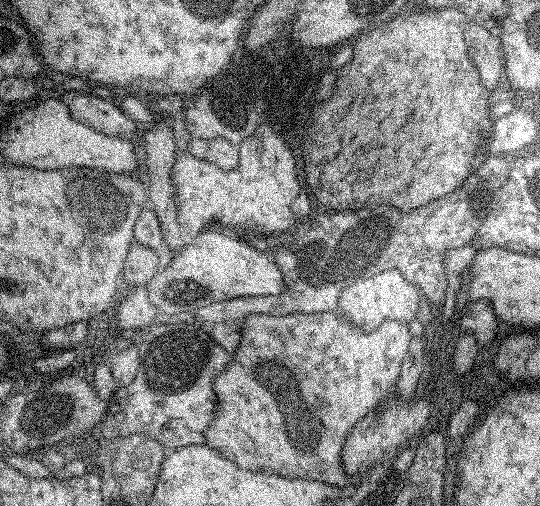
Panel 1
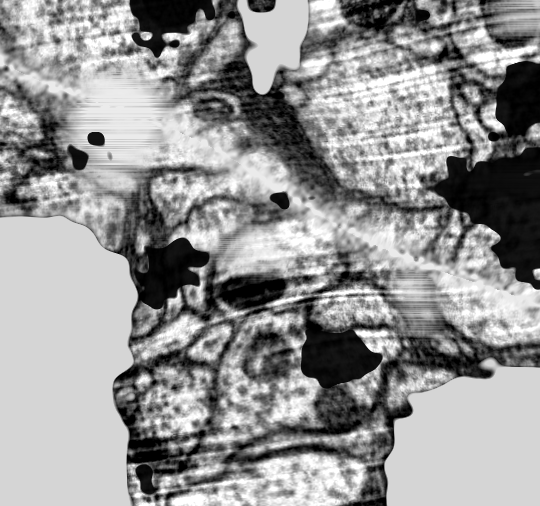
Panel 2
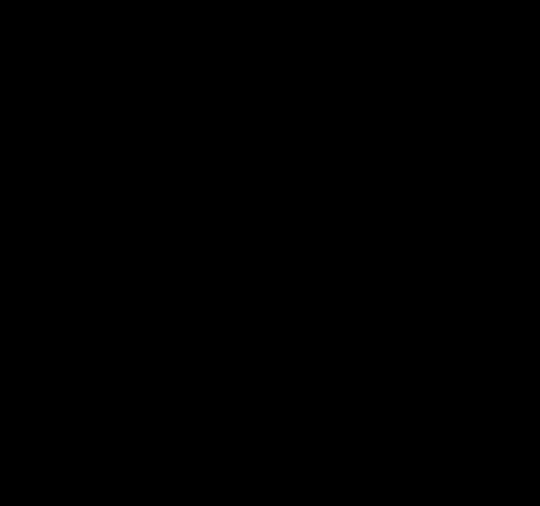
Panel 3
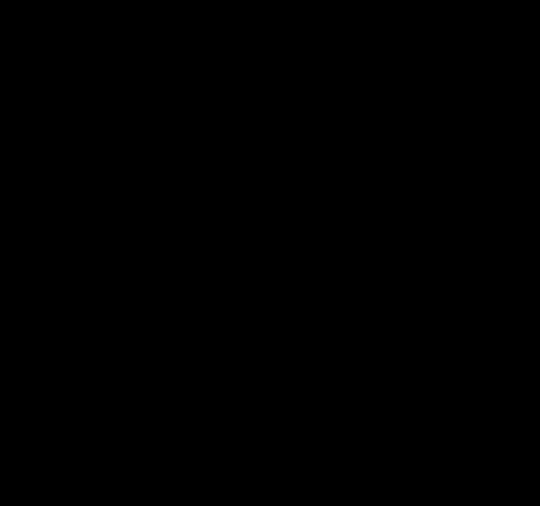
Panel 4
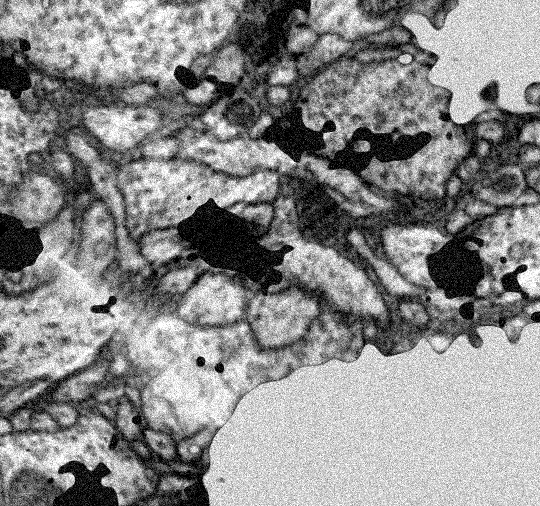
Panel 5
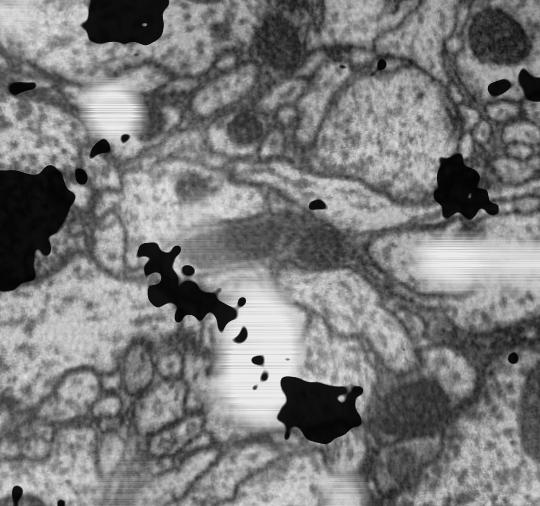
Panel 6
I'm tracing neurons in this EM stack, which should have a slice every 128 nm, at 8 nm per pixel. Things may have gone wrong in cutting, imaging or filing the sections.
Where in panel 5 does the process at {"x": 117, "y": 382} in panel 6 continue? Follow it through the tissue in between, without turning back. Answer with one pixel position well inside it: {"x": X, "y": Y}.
{"x": 120, "y": 367}

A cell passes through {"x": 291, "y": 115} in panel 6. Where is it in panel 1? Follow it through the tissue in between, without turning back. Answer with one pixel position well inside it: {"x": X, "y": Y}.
{"x": 325, "y": 86}

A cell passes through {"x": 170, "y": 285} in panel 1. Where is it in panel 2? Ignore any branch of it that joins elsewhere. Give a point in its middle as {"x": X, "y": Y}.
{"x": 289, "y": 262}

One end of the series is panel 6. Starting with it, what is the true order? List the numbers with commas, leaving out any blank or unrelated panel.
6, 5, 2, 1

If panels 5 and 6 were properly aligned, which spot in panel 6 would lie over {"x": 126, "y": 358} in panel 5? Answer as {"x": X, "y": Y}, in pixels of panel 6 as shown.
{"x": 125, "y": 357}

